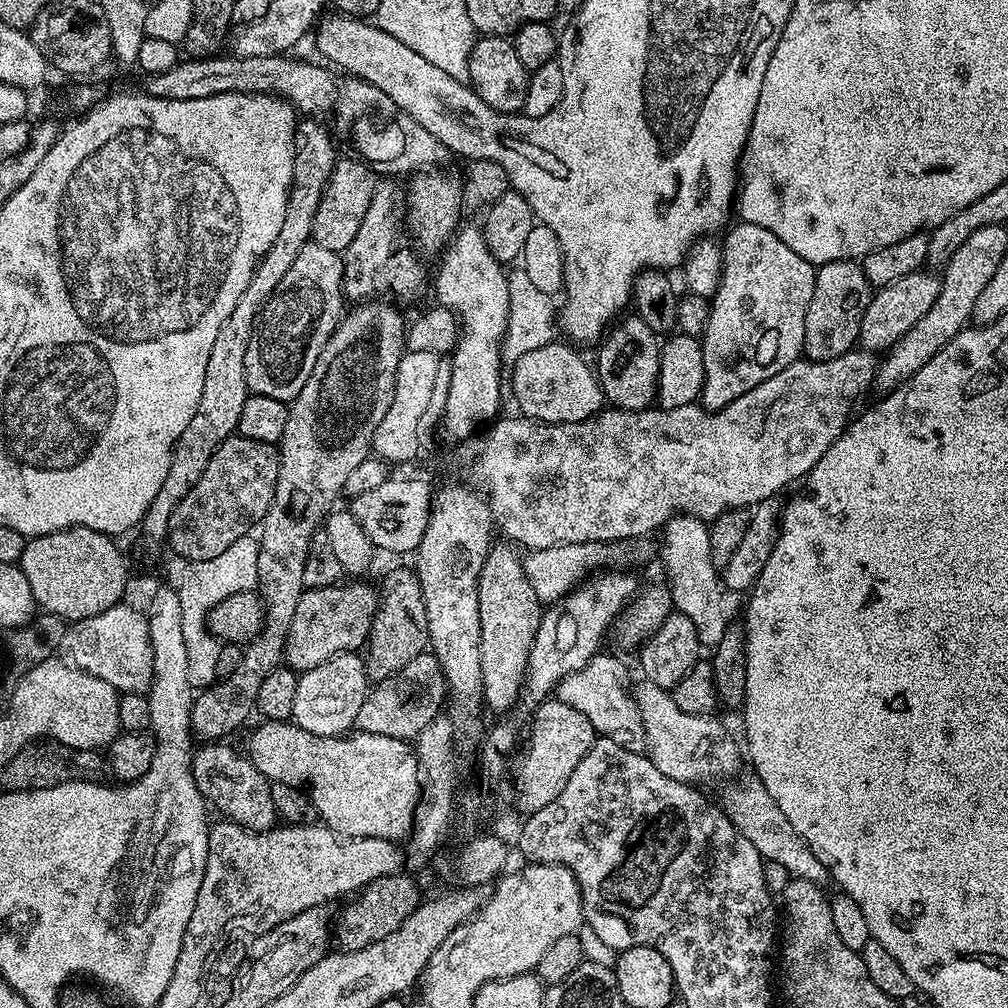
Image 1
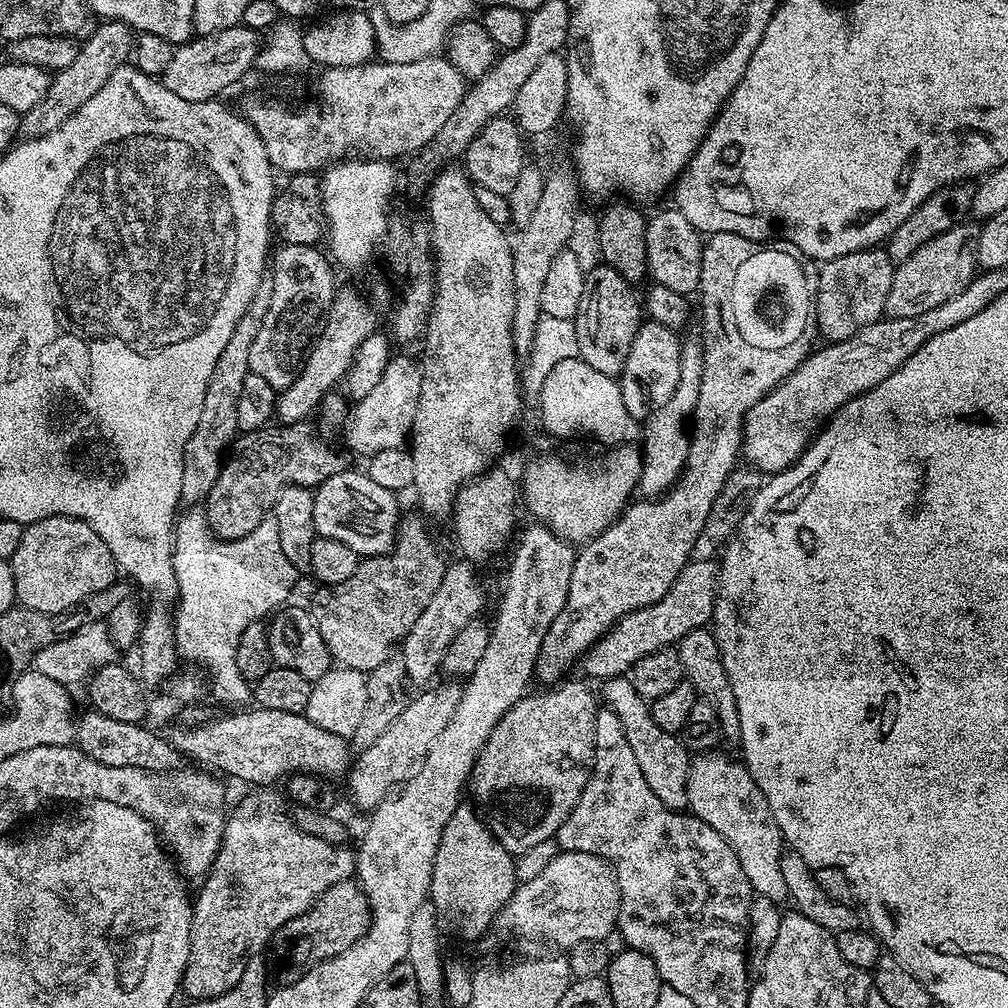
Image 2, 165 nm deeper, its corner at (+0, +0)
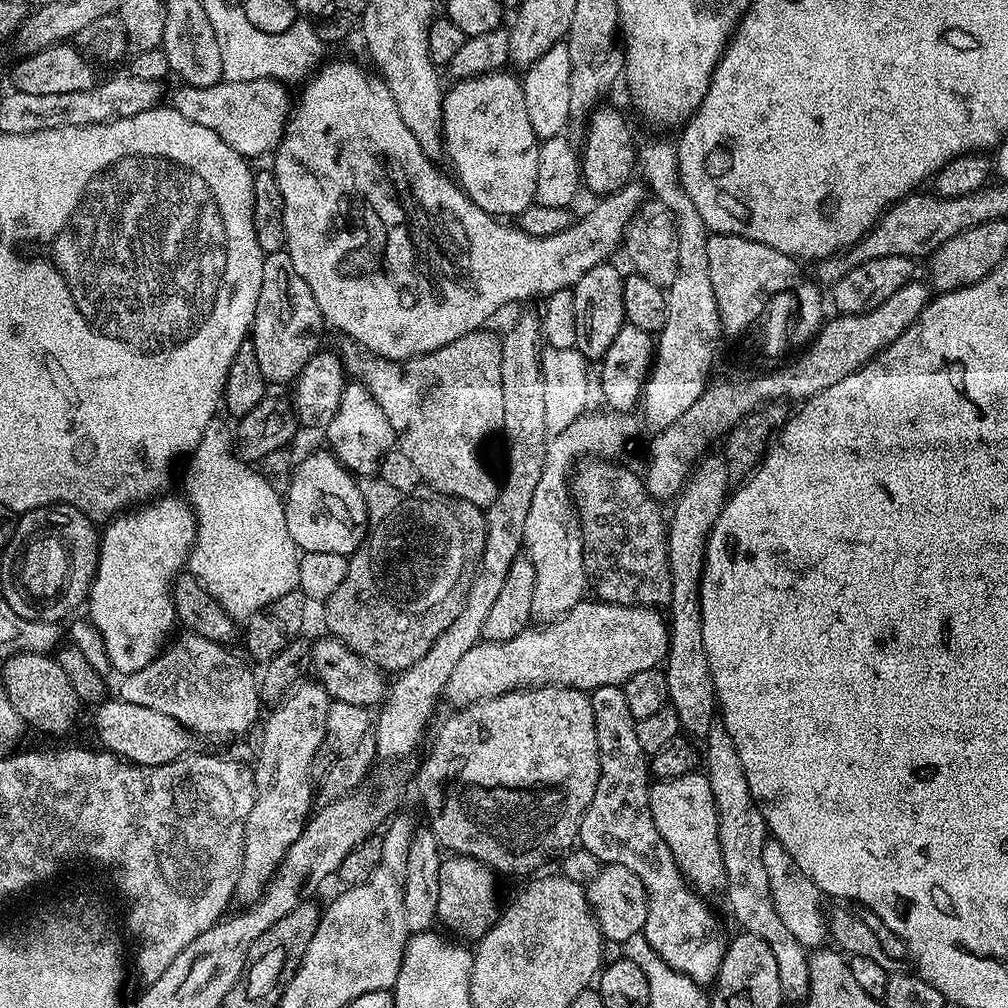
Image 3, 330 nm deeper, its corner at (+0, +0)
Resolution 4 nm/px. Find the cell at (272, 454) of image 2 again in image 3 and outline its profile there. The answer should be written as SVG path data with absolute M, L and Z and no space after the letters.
M379 475L362 476L358 480L360 493L364 499L364 505L368 511L368 535L365 536L363 544L348 557L348 573L346 578L342 578L342 586L330 594L330 598L323 605L324 620L328 623L327 631L335 636L337 640L350 646L368 663L379 668L388 674L399 674L406 671L418 658L422 658L432 645L434 631L432 632L432 616L428 611L436 608L452 591L456 588L456 583L460 580L460 575L464 572L464 563L468 560L468 555L472 552L472 544L483 545L486 533L486 512L485 509L474 506L469 500L455 500L453 496L443 496L440 492L431 490L417 490L415 492L403 492L396 487L388 485L385 480L381 480Z

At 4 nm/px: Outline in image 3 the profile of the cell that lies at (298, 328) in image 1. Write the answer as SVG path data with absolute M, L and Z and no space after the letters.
M287 251L267 253L262 266L262 290L258 290L258 306L250 333L254 354L258 354L258 366L262 366L265 381L269 385L286 382L288 384L293 381L299 371L310 362L312 356L321 351L320 335L323 332L326 332L326 325L318 310L318 302L314 302L314 294L310 294L310 286L306 286L298 270L294 270L294 262L290 262Z

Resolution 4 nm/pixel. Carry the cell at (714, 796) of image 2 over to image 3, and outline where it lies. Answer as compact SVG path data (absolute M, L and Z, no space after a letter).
M771 838L764 841L762 863L766 865L766 882L770 884L770 898L774 902L774 910L778 910L778 918L794 934L796 941L805 950L815 950L829 939L828 916L824 912L825 897L818 886L798 870L794 858L786 854L779 842Z

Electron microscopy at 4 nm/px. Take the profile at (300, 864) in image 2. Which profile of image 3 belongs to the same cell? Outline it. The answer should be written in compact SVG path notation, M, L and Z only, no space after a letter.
M301 682L296 689L284 697L279 704L271 709L272 712L263 721L264 733L260 736L260 753L256 756L254 771L256 774L256 797L254 806L250 809L250 818L246 818L246 830L244 831L244 861L238 878L235 899L241 900L241 905L247 906L256 903L260 895L264 893L266 885L272 881L272 875L276 867L282 862L286 850L298 842L298 834L302 834L304 825L310 819L310 813L314 808L314 776L312 772L316 768L316 756L320 749L325 747L328 727L328 706L330 697L323 684L319 682Z

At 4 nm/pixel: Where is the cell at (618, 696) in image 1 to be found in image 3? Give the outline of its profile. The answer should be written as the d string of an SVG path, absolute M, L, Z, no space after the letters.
M697 770L682 774L678 778L656 780L649 787L648 801L654 826L658 834L662 834L662 842L666 842L688 887L701 897L712 896L715 892L723 893L728 879L720 849L718 810L707 775Z

